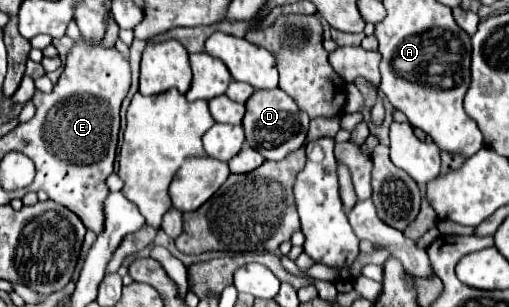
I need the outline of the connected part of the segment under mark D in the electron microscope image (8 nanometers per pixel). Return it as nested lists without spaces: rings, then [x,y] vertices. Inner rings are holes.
[[[281,88],[275,90],[255,90],[253,96],[245,102],[245,118],[243,118],[243,128],[245,128],[245,140],[251,148],[255,148],[265,160],[283,160],[291,150],[297,150],[303,146],[305,136],[307,136],[307,128],[309,128],[309,116],[303,114],[297,106],[295,100],[285,94]]]

